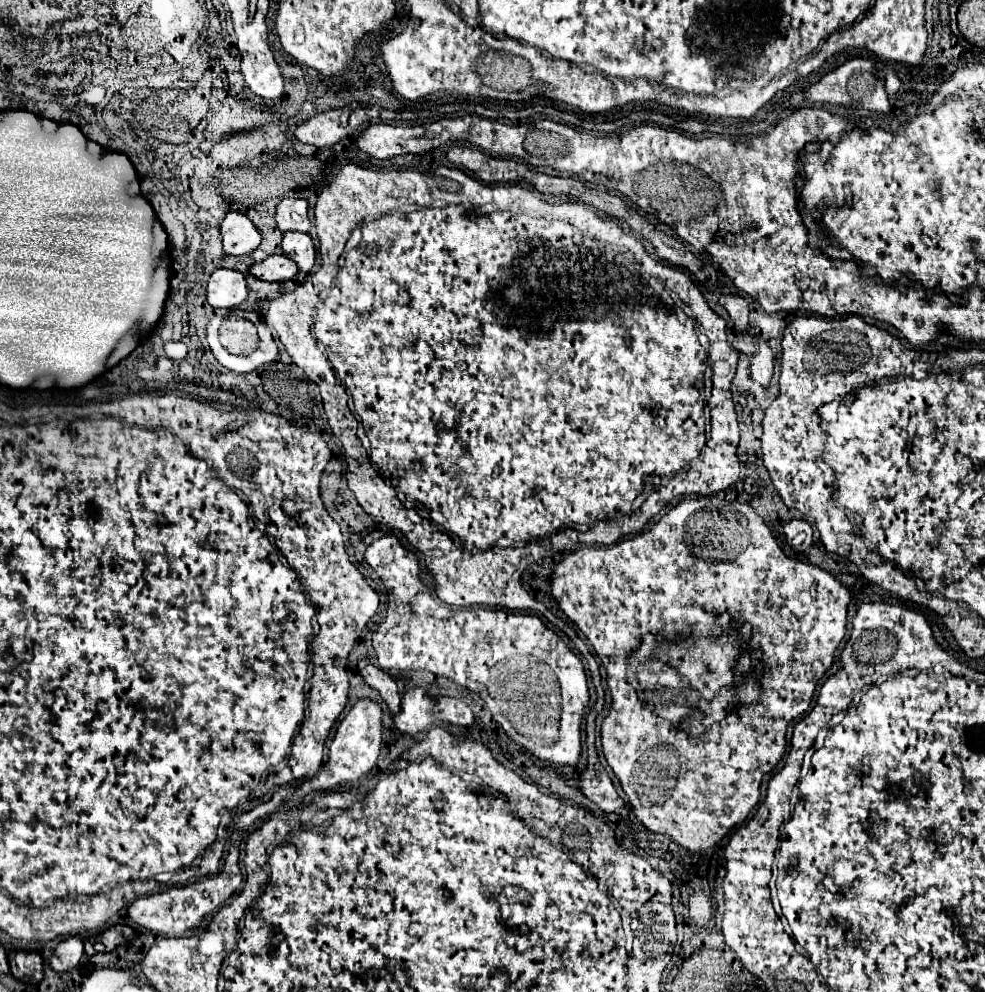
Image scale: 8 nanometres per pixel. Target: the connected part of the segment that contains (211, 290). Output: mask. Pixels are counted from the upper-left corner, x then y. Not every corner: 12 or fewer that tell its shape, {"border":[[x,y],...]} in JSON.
{"border":[[217,269],[207,283],[207,301],[231,309],[247,301],[245,275]]}

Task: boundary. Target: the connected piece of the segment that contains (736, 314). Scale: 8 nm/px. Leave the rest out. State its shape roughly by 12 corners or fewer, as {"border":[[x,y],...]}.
{"border":[[739,295],[719,299],[739,333],[749,331],[747,301]]}

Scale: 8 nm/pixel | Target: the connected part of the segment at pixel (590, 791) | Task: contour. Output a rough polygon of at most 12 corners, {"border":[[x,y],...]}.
{"border":[[593,717],[586,721],[587,769],[579,775],[585,797],[607,813],[627,807],[599,763]]}

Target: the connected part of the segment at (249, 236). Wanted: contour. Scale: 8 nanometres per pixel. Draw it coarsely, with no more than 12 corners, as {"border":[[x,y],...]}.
{"border":[[239,211],[221,221],[223,251],[249,255],[263,239]]}

